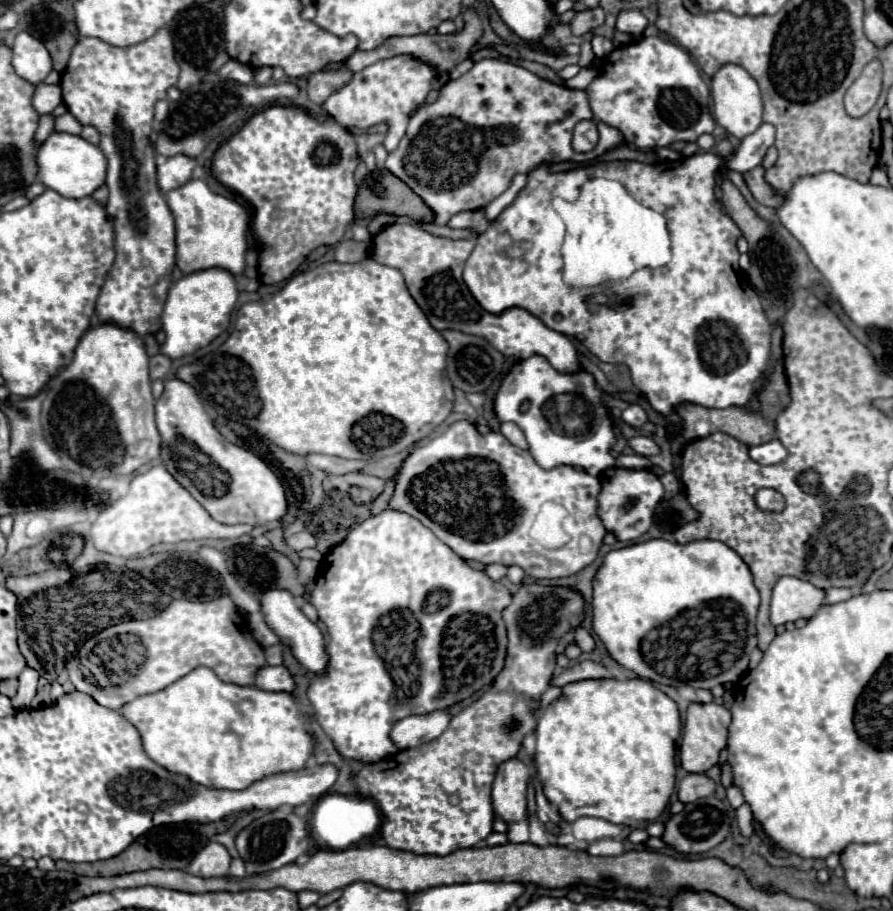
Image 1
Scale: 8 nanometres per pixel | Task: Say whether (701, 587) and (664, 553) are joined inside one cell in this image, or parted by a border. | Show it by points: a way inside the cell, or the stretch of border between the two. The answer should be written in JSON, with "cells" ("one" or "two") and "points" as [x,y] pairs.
{"cells":"one","points":[[690,584]]}

